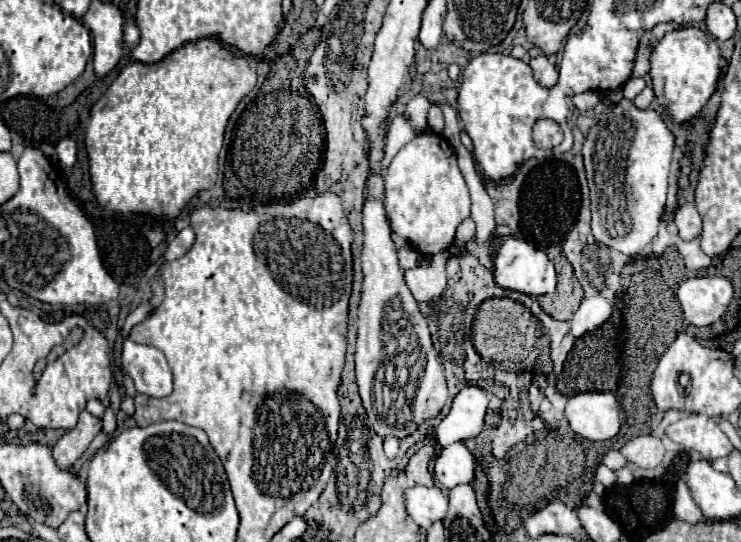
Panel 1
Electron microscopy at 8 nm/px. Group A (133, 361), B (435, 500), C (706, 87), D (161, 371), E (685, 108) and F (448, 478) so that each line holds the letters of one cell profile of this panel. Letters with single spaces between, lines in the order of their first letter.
A D
B
C E
F

